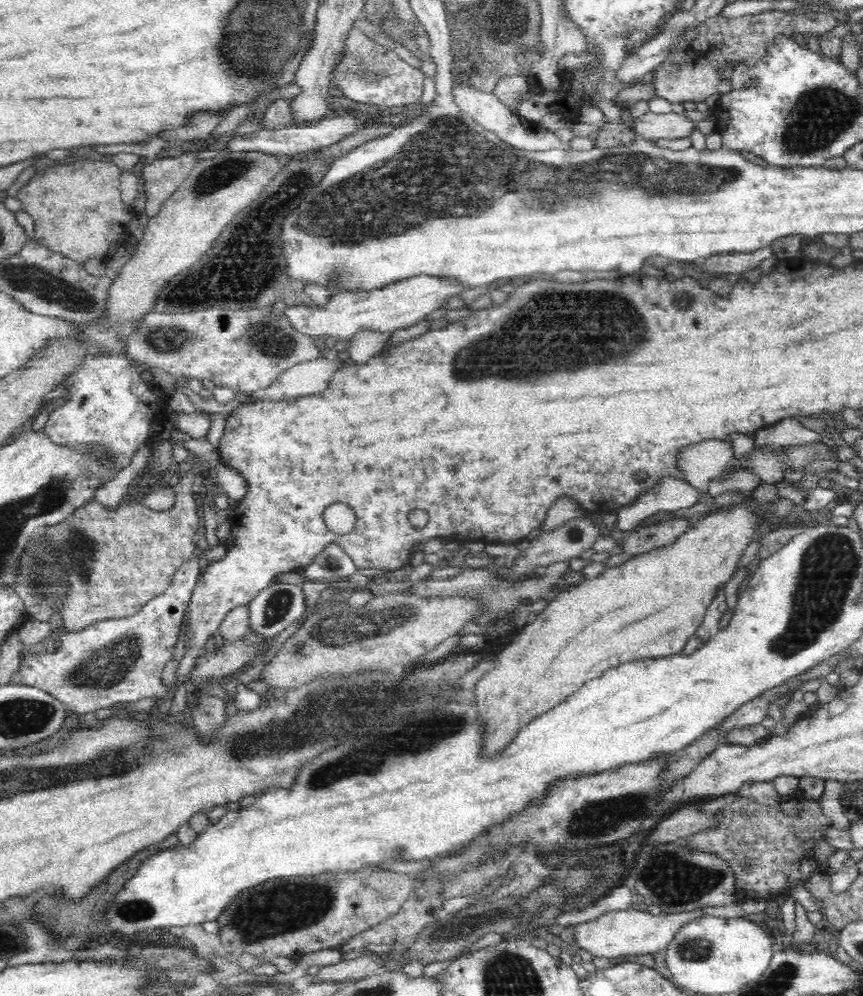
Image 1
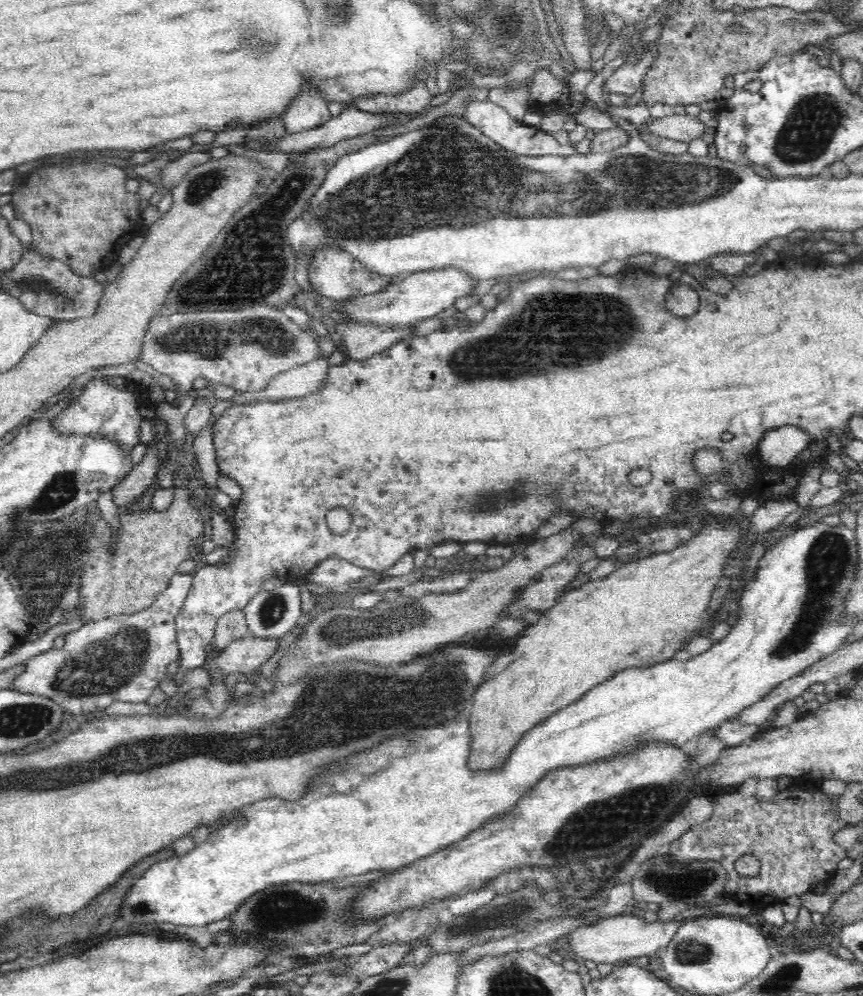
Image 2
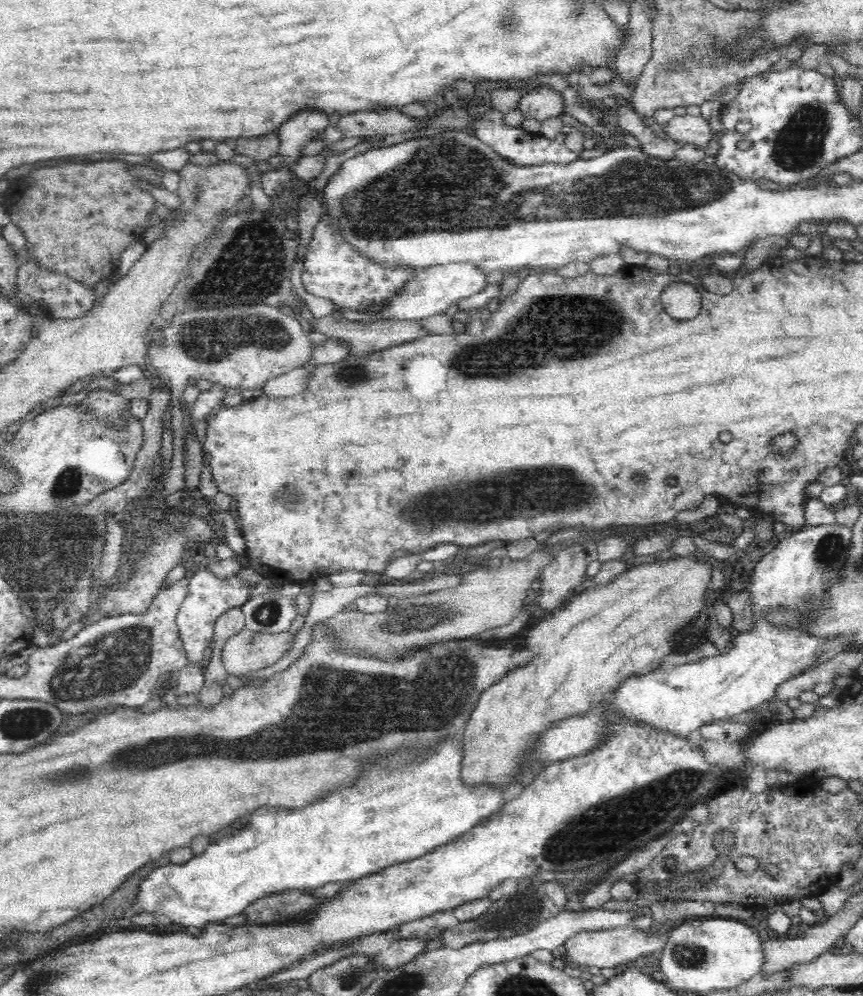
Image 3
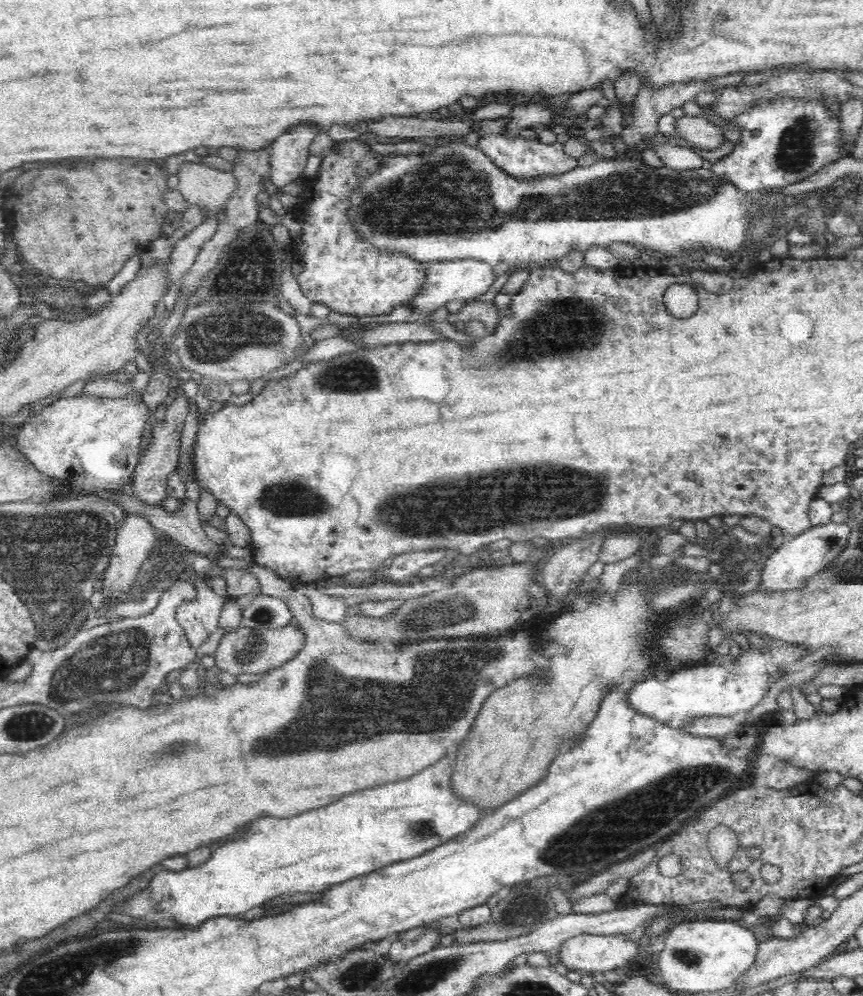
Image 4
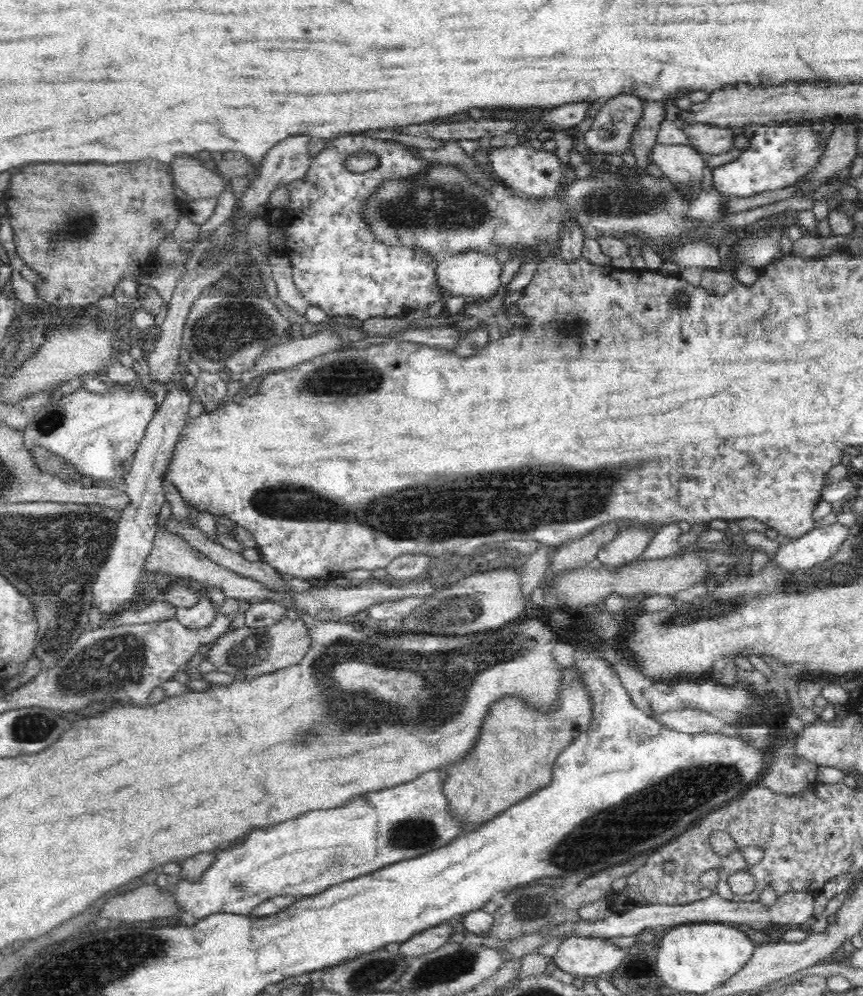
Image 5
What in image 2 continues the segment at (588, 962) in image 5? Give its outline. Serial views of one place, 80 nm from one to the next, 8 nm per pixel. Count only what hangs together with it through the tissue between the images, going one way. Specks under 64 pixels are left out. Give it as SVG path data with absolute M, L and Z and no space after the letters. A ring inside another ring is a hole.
M622 915L621 917L610 917L608 921L594 926L585 926L575 930L568 936L570 957L580 962L592 962L598 964L616 964L626 962L632 958L648 956L652 952L660 952L666 948L674 932L683 922L649 923L638 916Z

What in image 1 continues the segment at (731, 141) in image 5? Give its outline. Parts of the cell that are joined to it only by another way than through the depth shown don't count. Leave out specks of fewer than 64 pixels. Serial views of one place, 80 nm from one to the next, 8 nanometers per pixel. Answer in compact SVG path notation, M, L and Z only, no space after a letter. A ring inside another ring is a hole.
M648 112L634 121L633 130L640 136L649 139L650 141L657 141L660 138L688 138L688 136L696 130L696 124L696 121L692 121L684 114L672 112L656 115Z

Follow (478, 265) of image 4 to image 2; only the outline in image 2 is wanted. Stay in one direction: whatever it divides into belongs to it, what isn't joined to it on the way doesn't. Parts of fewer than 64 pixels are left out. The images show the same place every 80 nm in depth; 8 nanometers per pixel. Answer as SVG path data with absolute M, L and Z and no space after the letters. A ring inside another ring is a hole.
M442 266L433 270L422 270L405 274L397 285L390 286L386 294L377 297L358 298L353 305L345 305L349 317L335 315L338 319L376 324L413 324L431 318L454 306L459 298L470 298L478 286L478 276L470 275L458 266Z

